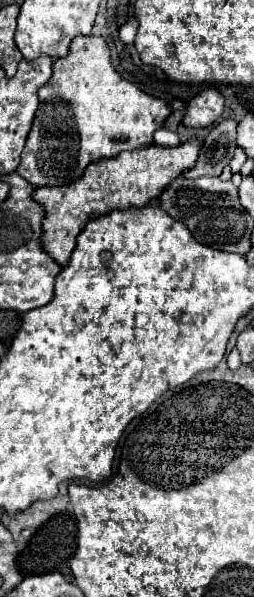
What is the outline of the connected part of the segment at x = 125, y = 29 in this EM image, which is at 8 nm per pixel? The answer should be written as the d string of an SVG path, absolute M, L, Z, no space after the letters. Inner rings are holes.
M128 17L128 21L126 21L126 23L120 27L120 39L122 39L124 43L134 43L136 31L138 31L136 19L134 19L134 17Z

